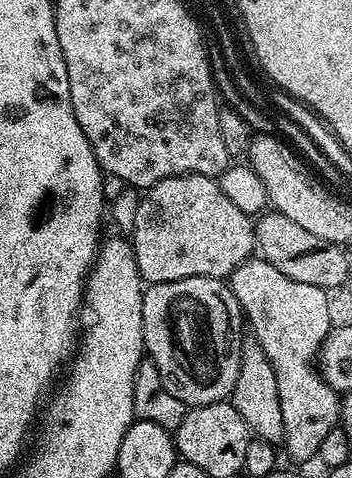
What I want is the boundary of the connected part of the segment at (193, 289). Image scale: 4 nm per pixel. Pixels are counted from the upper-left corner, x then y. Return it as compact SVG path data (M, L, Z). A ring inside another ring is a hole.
M187 278L186 280L174 280L173 282L153 282L145 289L142 300L142 328L144 329L144 349L147 357L158 368L158 376L162 376L162 384L170 396L178 396L184 405L191 408L193 406L205 406L211 402L225 401L231 395L234 384L238 380L240 371L240 351L242 349L242 337L240 329L245 329L246 319L241 310L238 300L232 295L232 287L227 281L218 278Z

